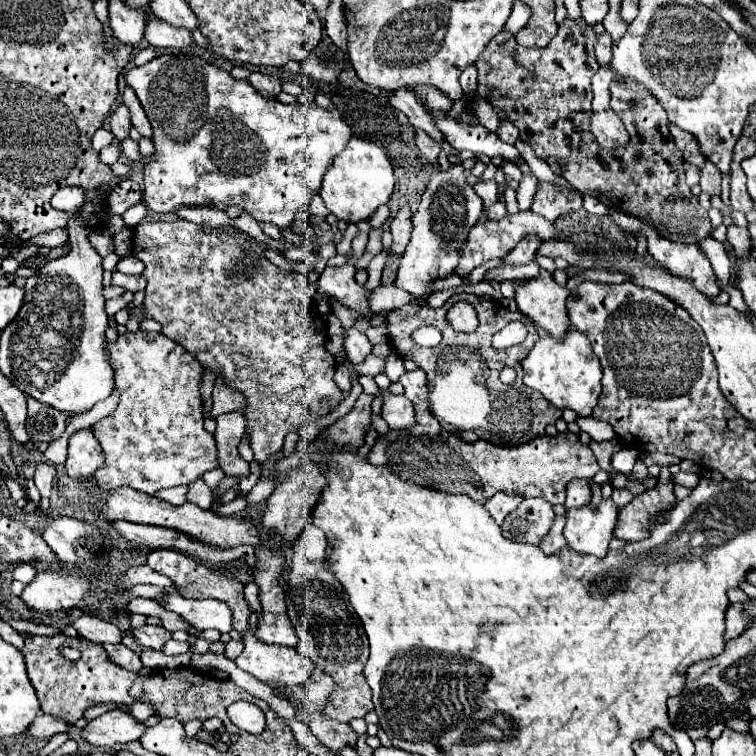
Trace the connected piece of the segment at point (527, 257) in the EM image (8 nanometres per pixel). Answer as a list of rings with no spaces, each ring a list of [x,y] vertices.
[[[525,235],[525,237],[517,243],[517,247],[513,249],[513,253],[511,253],[509,257],[505,257],[507,265],[515,267],[515,265],[525,265],[525,263],[529,263],[529,261],[533,259],[535,249],[537,249],[539,245],[541,245],[541,239],[539,239],[537,235]]]

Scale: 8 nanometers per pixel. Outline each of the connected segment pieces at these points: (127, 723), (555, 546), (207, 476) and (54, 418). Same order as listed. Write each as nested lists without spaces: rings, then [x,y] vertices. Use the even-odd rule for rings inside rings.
[[[111,709],[101,717],[87,723],[81,731],[83,739],[97,747],[113,747],[115,743],[137,741],[143,735],[145,727],[137,723],[129,713],[121,709]]]
[[[555,517],[555,523],[553,523],[553,529],[541,539],[539,543],[539,549],[545,553],[545,555],[551,555],[551,553],[557,553],[561,547],[567,545],[565,537],[563,537],[563,527],[565,527],[565,517]]]
[[[220,467],[215,468],[214,470],[207,471],[203,474],[202,479],[208,485],[208,487],[214,491],[217,487],[219,481],[225,476],[223,470]]]
[[[27,399],[29,411],[27,411],[27,433],[33,443],[49,443],[61,437],[71,417],[65,417],[63,413],[57,413],[57,409],[49,409],[49,405],[41,405],[39,401]]]

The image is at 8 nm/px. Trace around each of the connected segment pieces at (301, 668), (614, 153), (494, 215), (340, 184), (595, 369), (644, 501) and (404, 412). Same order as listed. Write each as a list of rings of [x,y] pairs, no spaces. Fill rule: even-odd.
[[[249,631],[243,643],[245,649],[235,659],[237,667],[251,673],[255,679],[269,685],[271,689],[295,687],[309,681],[313,663],[301,657],[295,649],[261,645],[261,641],[257,641],[255,637],[255,631]]]
[[[567,17],[559,25],[559,43],[549,43],[545,49],[525,49],[509,31],[501,35],[505,39],[491,41],[485,55],[475,61],[479,71],[477,95],[509,115],[509,121],[519,129],[519,139],[529,143],[539,159],[581,193],[597,197],[613,211],[653,225],[669,241],[697,243],[711,237],[713,227],[709,215],[699,207],[699,199],[685,183],[683,153],[667,129],[667,113],[649,89],[625,77],[623,83],[611,83],[611,107],[629,131],[629,143],[625,147],[603,149],[591,135],[591,77],[599,71],[593,49],[597,33],[591,25],[583,19],[575,21]],[[487,85],[493,87],[491,93]]]
[[[499,199],[497,203],[493,203],[489,209],[487,209],[487,217],[493,219],[493,221],[499,221],[501,217],[507,215],[507,209],[505,209],[505,201]]]
[[[351,137],[345,149],[333,157],[321,185],[321,199],[325,207],[347,223],[357,223],[369,219],[377,207],[385,205],[393,193],[393,167],[381,147],[363,139]]]
[[[569,329],[563,339],[543,333],[523,359],[523,383],[539,391],[551,405],[559,409],[569,407],[577,415],[587,417],[593,413],[593,407],[601,395],[601,365],[591,349],[589,339],[581,331]]]
[[[661,467],[659,483],[653,489],[637,495],[629,505],[621,507],[615,537],[625,541],[643,541],[649,537],[651,523],[663,517],[665,511],[673,509],[675,503],[677,499],[673,495],[669,467]]]
[[[389,389],[381,391],[381,417],[387,421],[391,429],[405,429],[413,425],[415,411],[411,401],[405,395],[395,395]]]

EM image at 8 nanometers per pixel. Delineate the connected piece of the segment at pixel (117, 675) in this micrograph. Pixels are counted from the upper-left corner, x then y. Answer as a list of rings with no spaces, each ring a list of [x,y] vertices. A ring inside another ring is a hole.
[[[23,633],[23,639],[25,639],[25,645],[23,645],[21,653],[25,655],[27,675],[37,691],[43,713],[55,715],[55,717],[63,719],[65,723],[73,725],[75,721],[79,721],[83,717],[85,709],[95,703],[115,703],[115,705],[131,705],[133,703],[133,697],[129,697],[129,687],[133,685],[137,675],[115,665],[107,657],[103,645],[85,641],[83,637],[67,637],[61,633],[53,635],[53,637]],[[61,645],[77,647],[83,653],[81,661],[71,663],[71,661],[63,659],[59,655]]]

